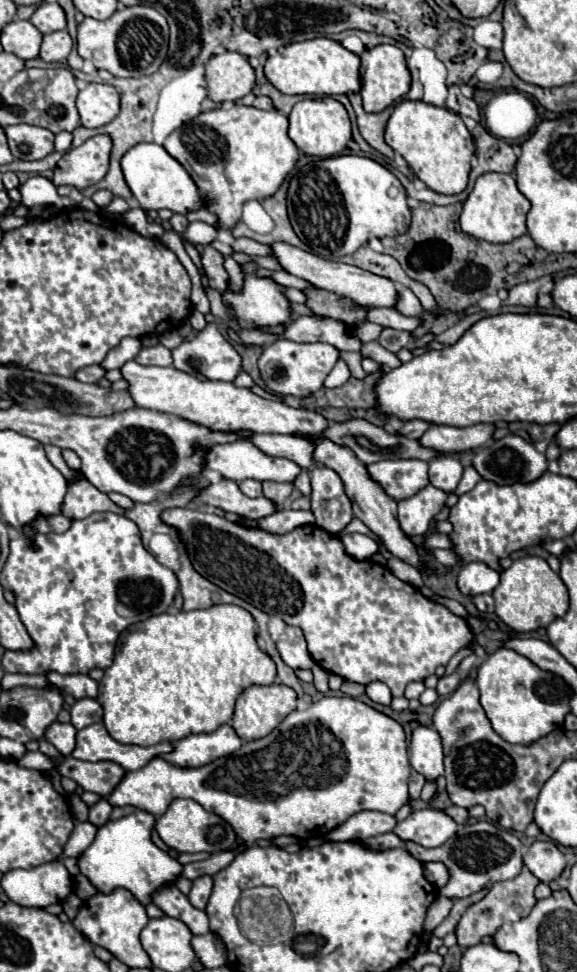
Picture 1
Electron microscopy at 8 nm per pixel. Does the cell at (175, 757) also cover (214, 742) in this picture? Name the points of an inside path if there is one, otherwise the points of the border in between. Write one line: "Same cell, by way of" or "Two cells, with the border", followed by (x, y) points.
Same cell, by way of (199, 754), (203, 747)

